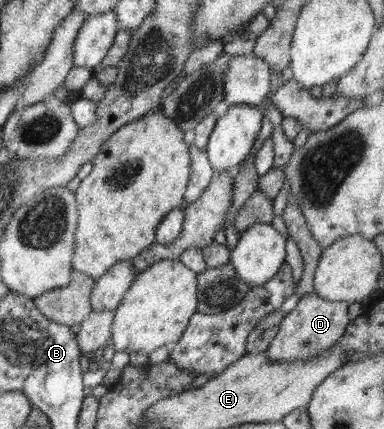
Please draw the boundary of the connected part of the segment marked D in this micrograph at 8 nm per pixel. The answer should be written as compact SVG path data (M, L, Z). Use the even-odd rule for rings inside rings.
M316 292L301 297L298 305L286 314L279 331L265 352L266 359L272 363L292 363L292 361L308 361L316 355L338 345L339 339L344 336L346 327L350 324L348 317L349 305L345 302L332 302L322 299Z

